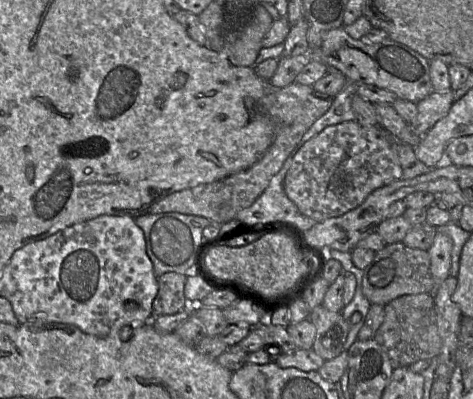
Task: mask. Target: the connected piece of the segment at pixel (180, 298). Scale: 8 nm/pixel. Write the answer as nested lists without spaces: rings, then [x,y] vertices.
[[[167,272],[158,277],[158,292],[153,301],[152,318],[160,315],[176,314],[189,308],[184,294],[187,275]]]

